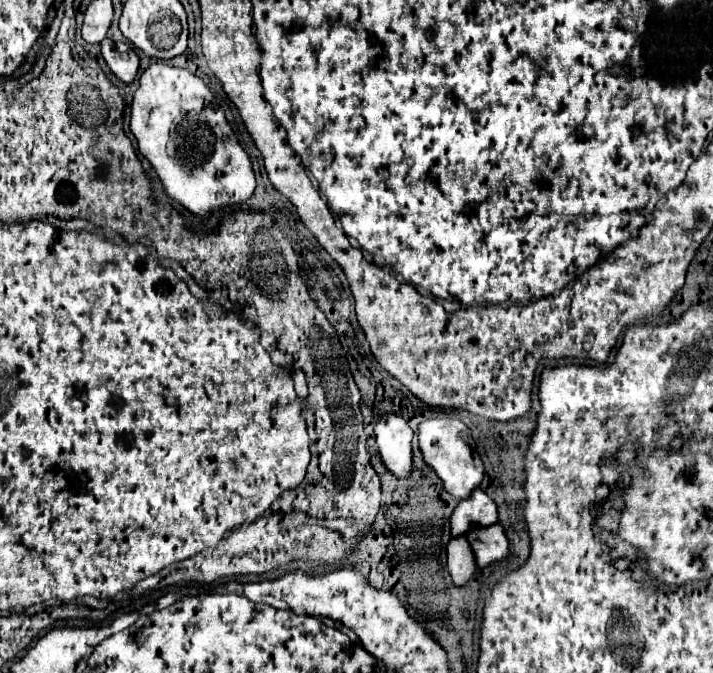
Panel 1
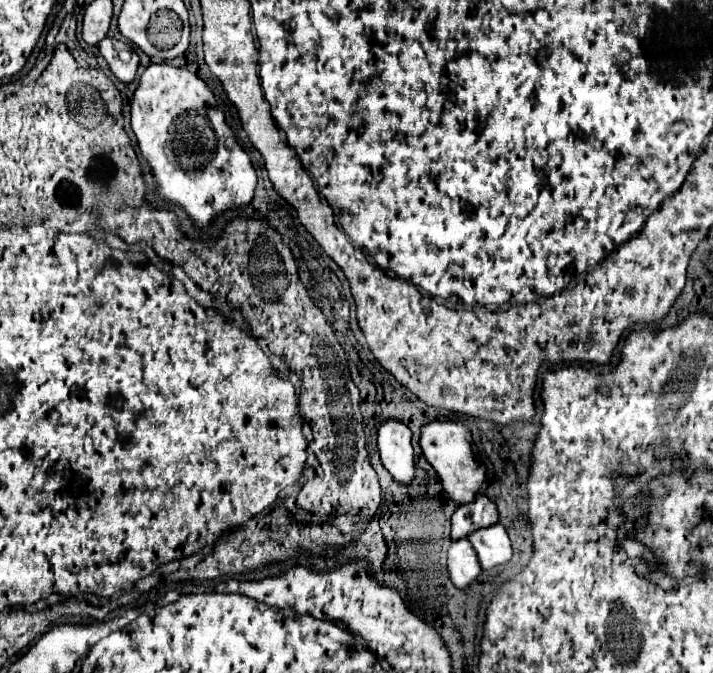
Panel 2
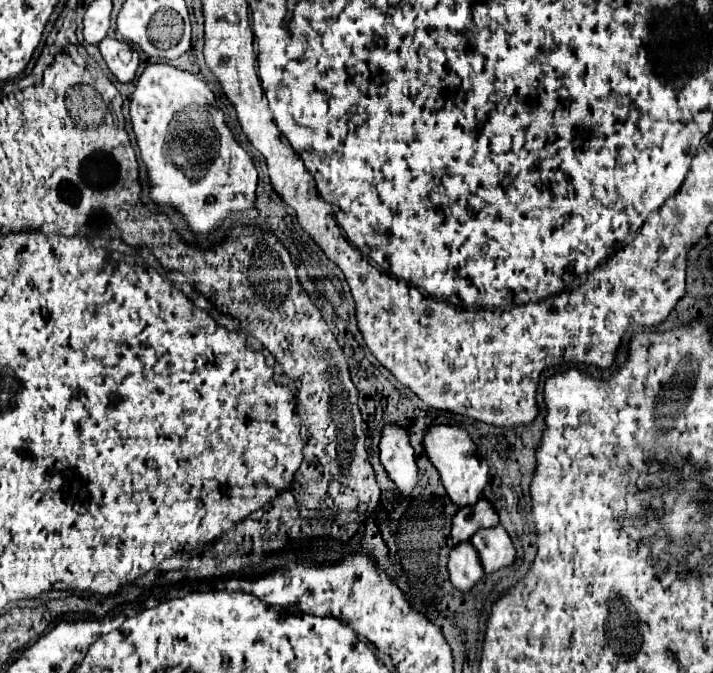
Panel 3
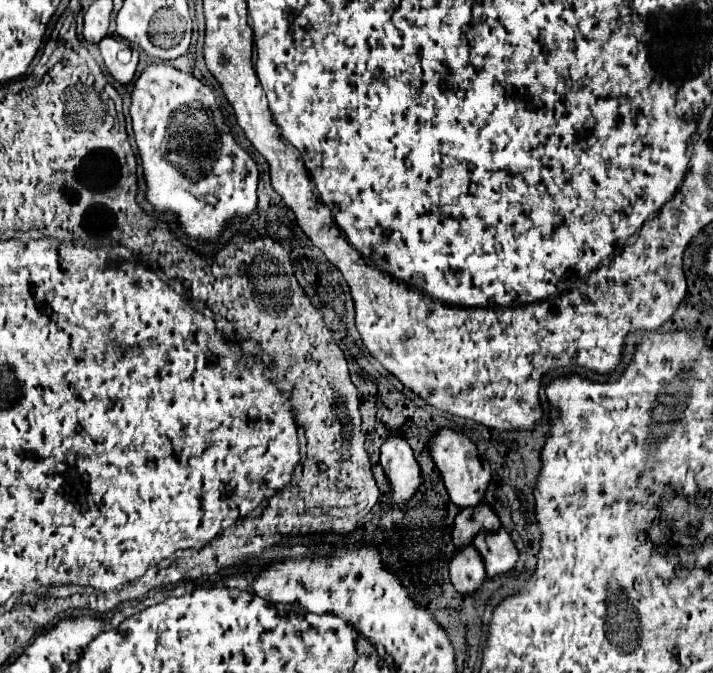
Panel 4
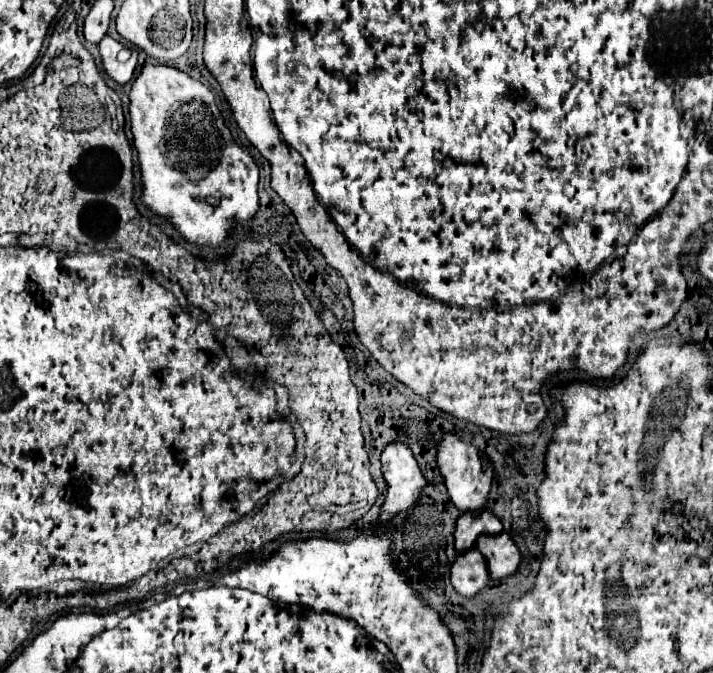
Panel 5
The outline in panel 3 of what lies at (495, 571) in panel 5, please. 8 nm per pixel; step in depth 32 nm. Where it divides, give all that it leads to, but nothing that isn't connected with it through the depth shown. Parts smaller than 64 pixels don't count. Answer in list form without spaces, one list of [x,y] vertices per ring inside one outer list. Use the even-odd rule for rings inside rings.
[[[502,524],[494,528],[482,528],[470,538],[472,546],[476,548],[484,572],[494,572],[502,566],[508,566],[514,562],[516,552],[512,546],[512,540]]]

